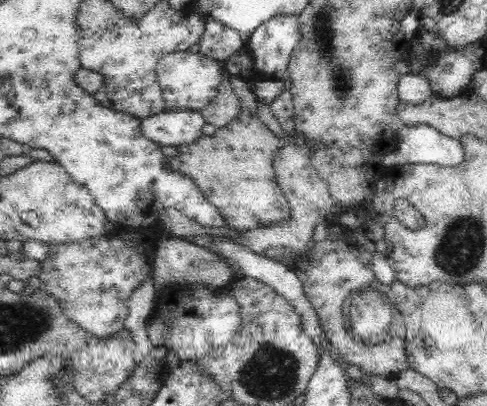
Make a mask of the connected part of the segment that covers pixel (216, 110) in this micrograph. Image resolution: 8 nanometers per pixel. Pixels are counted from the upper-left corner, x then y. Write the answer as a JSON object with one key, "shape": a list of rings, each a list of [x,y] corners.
{"shape":[[[222,66],[222,78],[220,78],[220,90],[215,99],[200,113],[206,123],[212,124],[215,128],[224,128],[239,112],[241,103],[233,92],[231,83],[232,75]]]}

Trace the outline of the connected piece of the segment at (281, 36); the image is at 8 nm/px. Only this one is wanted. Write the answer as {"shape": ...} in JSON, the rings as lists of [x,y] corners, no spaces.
{"shape":[[[276,15],[249,36],[248,52],[261,81],[280,81],[287,72],[292,51],[300,40],[299,28],[299,15]]]}

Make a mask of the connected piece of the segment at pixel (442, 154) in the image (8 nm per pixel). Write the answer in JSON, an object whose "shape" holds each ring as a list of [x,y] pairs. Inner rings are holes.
{"shape":[[[426,124],[406,128],[404,138],[393,152],[376,152],[379,168],[394,168],[396,164],[433,164],[455,167],[465,157],[464,147],[452,138]]]}

